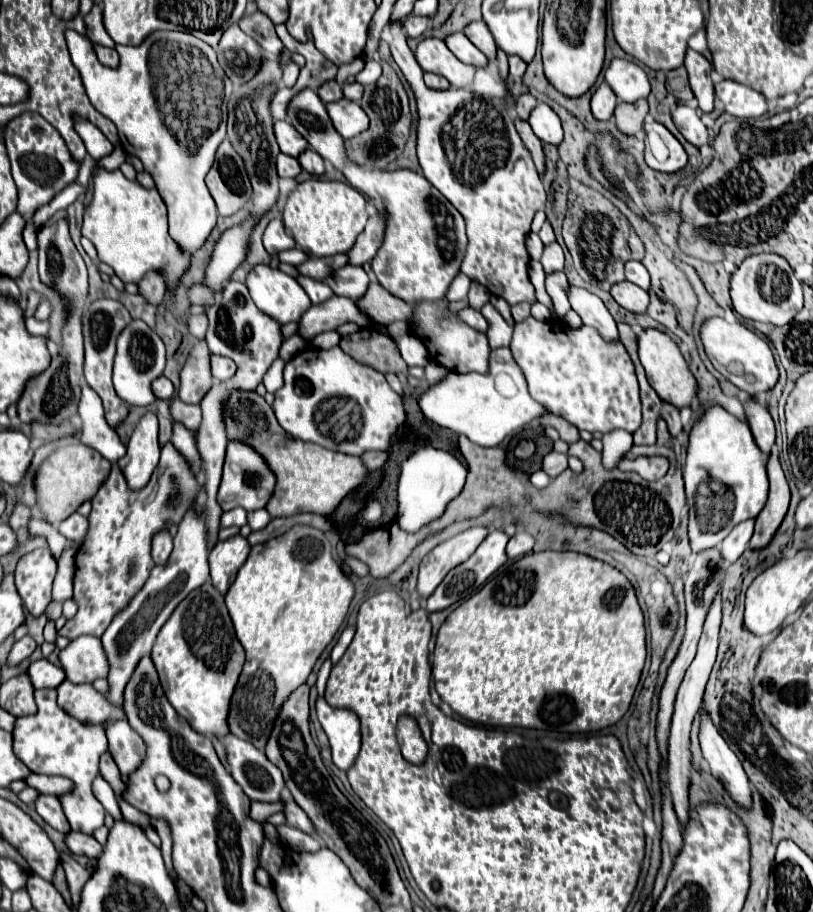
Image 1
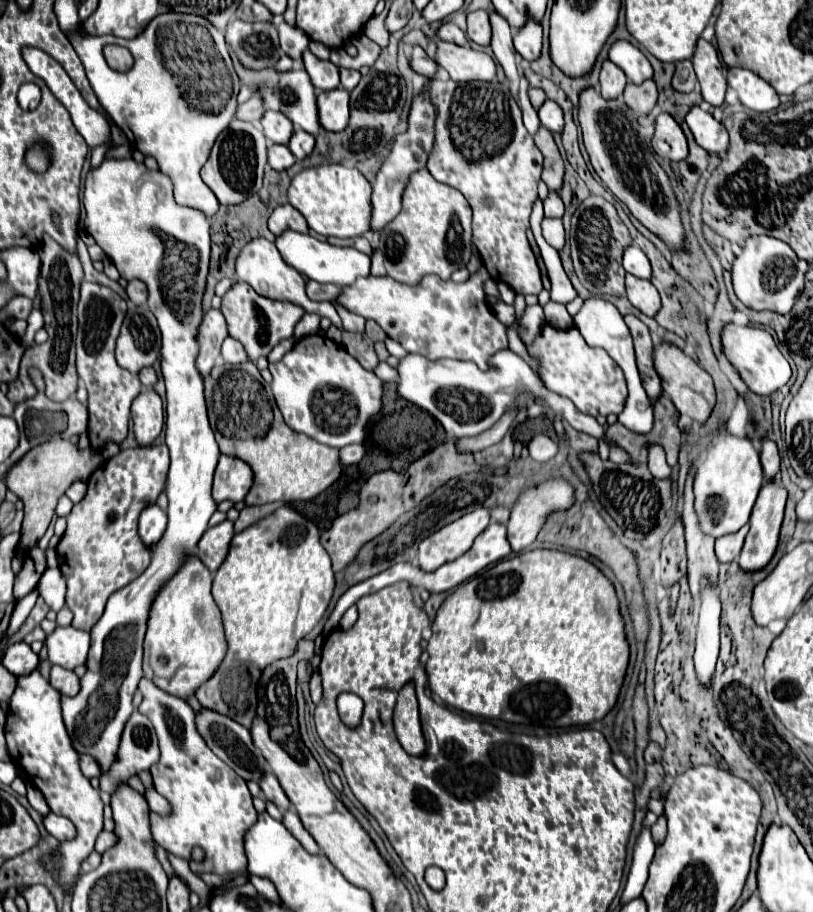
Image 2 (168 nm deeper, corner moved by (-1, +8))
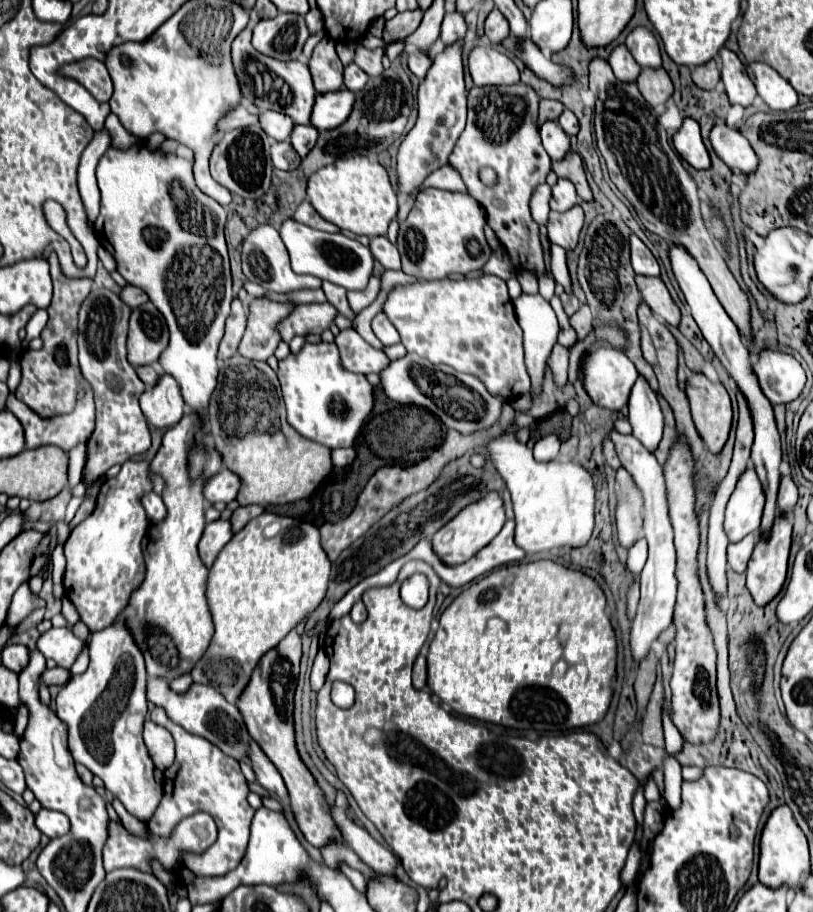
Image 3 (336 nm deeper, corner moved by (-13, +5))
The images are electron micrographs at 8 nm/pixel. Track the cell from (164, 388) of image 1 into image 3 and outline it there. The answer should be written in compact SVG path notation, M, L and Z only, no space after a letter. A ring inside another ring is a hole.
M141 366L141 368L135 368L137 370L137 376L147 384L147 386L153 386L157 384L157 368L155 366Z

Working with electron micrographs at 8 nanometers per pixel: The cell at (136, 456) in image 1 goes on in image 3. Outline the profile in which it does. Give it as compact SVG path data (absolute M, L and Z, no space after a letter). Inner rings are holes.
M161 374L157 384L141 394L139 402L145 418L157 428L169 428L177 424L185 414L181 390L169 374Z

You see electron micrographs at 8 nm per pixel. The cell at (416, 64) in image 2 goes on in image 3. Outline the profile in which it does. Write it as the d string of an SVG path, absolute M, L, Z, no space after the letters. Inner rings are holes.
M411 48L409 50L409 56L407 56L407 64L409 64L409 70L417 78L425 78L425 72L431 68L431 58L427 54L423 54L421 50Z

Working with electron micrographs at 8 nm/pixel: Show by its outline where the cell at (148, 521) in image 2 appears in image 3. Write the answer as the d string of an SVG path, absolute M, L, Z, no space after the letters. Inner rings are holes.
M149 492L149 494L141 496L141 506L145 508L145 514L151 522L159 522L165 518L165 504L163 504L159 494Z

